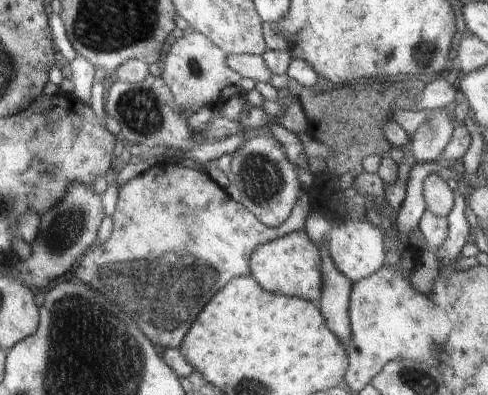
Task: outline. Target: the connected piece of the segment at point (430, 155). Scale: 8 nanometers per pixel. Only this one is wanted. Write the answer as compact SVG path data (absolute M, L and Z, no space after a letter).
M440 108L436 110L410 138L411 151L417 163L435 161L440 155L444 155L445 148L451 141L454 129L450 119L451 113L445 113Z

